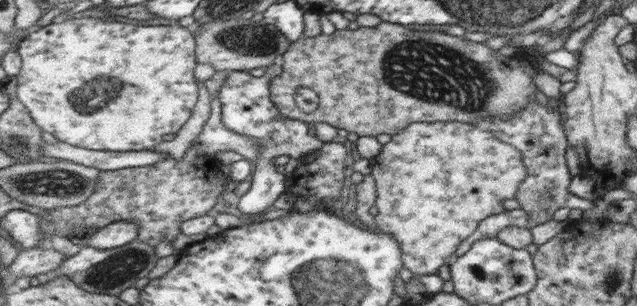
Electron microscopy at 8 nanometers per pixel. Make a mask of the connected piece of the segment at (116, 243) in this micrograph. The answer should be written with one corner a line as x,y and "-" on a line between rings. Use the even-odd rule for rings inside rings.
118,220
97,229
86,245
98,249
112,249
136,240
138,226
130,220

